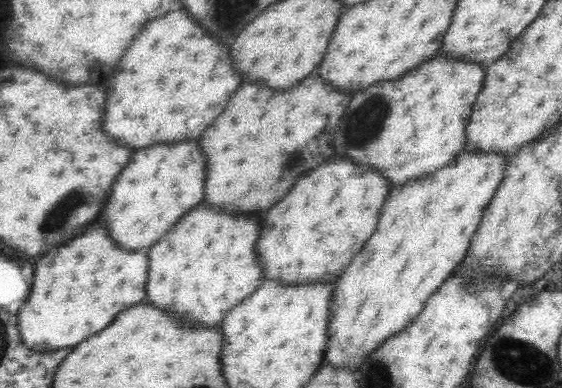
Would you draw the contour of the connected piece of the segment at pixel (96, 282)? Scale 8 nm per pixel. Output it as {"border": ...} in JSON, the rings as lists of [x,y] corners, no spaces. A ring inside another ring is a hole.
{"border":[[[103,221],[92,224],[87,232],[84,229],[75,240],[51,250],[35,264],[29,296],[17,314],[17,331],[21,340],[38,353],[75,348],[81,341],[107,328],[121,312],[144,301],[147,275],[148,255],[145,251],[117,248],[108,233],[108,225]]]}

